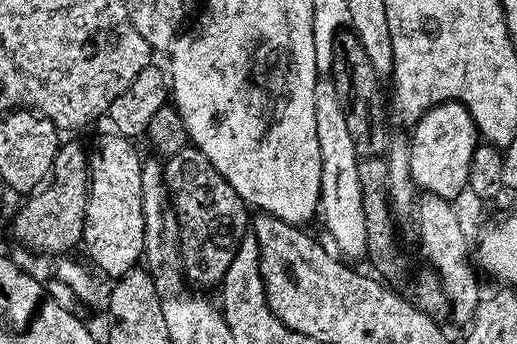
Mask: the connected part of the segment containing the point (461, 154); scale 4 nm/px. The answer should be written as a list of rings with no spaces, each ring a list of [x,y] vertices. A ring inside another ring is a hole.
[[[451,101],[431,107],[428,112],[411,128],[410,138],[410,173],[413,184],[421,192],[436,194],[440,198],[456,201],[460,194],[468,191],[470,177],[470,157],[474,157],[474,149],[478,146],[478,132],[470,113],[461,103]]]

